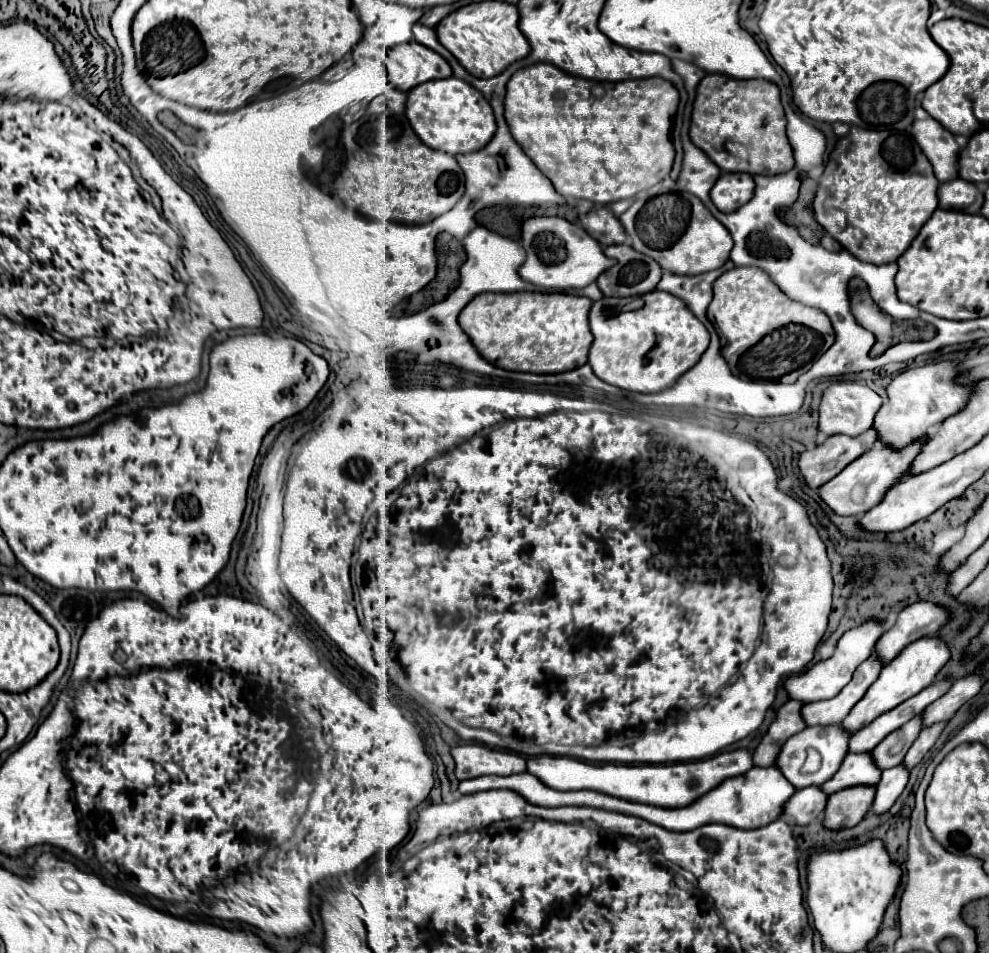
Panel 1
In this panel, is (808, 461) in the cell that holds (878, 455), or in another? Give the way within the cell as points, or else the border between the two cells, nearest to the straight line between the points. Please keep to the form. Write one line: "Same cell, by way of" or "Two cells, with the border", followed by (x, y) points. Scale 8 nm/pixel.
Two cells, with the border (818, 489), (823, 484), (829, 483), (841, 470), (844, 470), (851, 464), (853, 460), (871, 450), (878, 441)

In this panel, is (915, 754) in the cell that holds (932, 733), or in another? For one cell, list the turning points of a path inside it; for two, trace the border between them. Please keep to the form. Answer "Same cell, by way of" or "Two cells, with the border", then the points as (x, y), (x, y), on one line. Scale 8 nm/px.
Same cell, by way of (923, 744)

